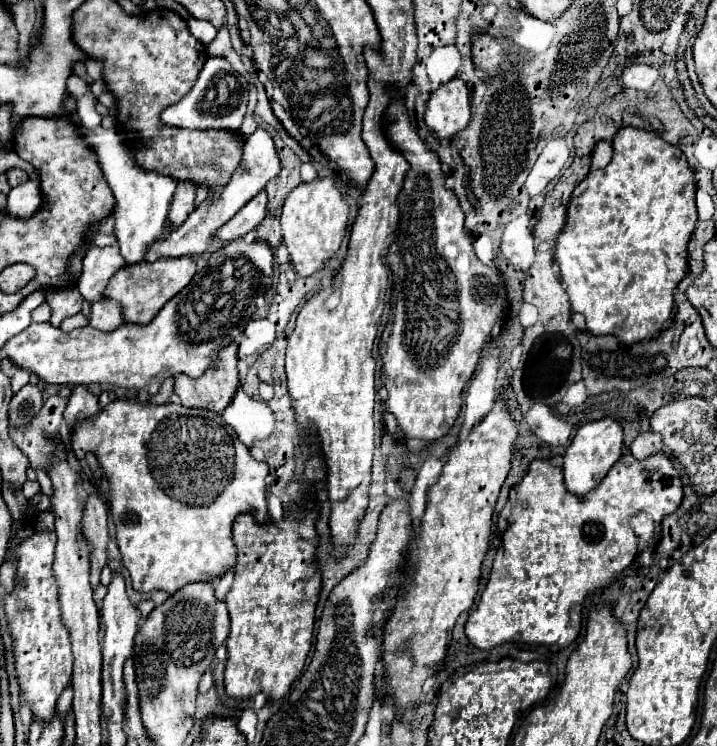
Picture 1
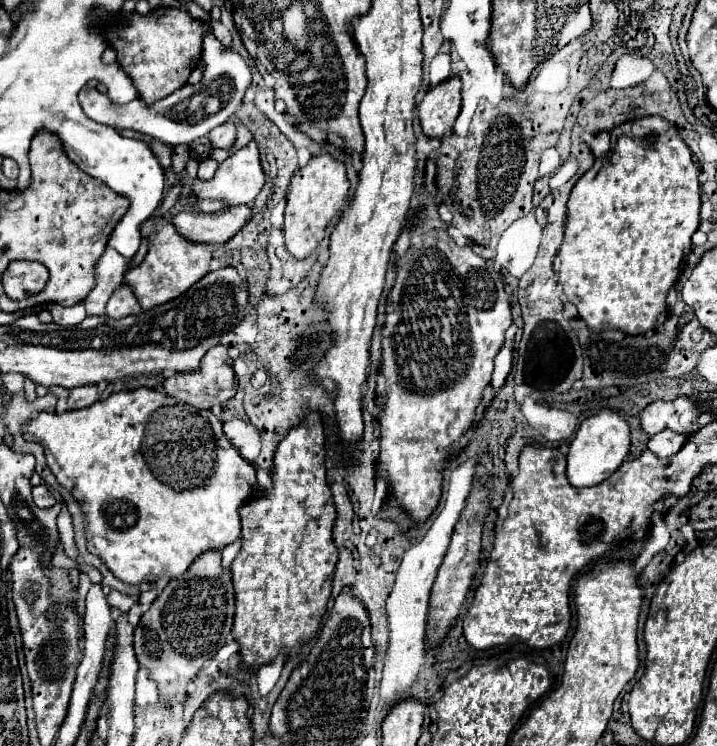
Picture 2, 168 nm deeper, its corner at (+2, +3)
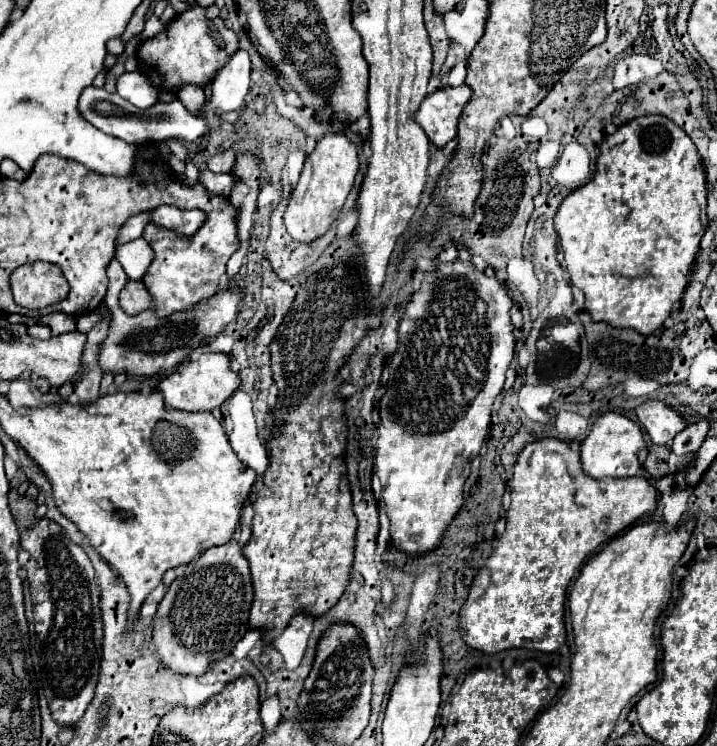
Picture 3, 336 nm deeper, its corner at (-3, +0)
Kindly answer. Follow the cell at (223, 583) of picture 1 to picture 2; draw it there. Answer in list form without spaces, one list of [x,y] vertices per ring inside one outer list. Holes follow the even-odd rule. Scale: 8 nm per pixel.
[[[234,541],[233,543],[227,545],[225,549],[222,550],[222,565],[224,568],[230,568],[234,558],[239,553],[241,548],[241,541]]]

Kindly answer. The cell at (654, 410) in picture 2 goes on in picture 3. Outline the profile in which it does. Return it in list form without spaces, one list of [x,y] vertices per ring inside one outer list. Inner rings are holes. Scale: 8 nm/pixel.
[[[647,400],[635,408],[641,426],[649,432],[653,444],[669,444],[679,430],[687,426],[687,420],[671,406],[659,400]]]

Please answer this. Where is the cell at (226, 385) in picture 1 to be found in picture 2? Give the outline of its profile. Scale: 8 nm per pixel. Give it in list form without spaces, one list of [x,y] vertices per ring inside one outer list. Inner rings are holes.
[[[216,345],[212,347],[200,361],[196,371],[188,373],[174,373],[164,381],[164,391],[180,403],[188,403],[198,409],[212,409],[214,405],[222,405],[224,401],[232,399],[236,393],[236,375],[232,369],[232,359],[228,355],[228,347]]]

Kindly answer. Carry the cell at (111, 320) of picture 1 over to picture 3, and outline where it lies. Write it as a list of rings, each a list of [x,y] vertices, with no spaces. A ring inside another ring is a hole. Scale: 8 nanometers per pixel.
[[[129,280],[119,294],[119,304],[129,316],[135,316],[135,314],[151,308],[151,294],[143,286],[143,282]]]

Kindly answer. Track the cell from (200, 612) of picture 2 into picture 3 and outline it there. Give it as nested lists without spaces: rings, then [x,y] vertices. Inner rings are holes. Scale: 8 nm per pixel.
[[[235,540],[223,546],[207,548],[185,574],[167,588],[153,626],[153,644],[159,662],[177,674],[205,674],[211,662],[219,662],[231,654],[235,644],[249,630],[249,608],[253,602],[253,586],[249,562]]]

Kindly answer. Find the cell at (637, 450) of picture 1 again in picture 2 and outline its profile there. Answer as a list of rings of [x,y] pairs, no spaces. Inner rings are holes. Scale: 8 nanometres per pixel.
[[[670,429],[666,431],[660,431],[658,435],[654,435],[648,443],[648,449],[658,455],[658,457],[672,457],[674,453],[680,451],[680,447],[686,443],[688,435],[684,433],[674,433]]]

